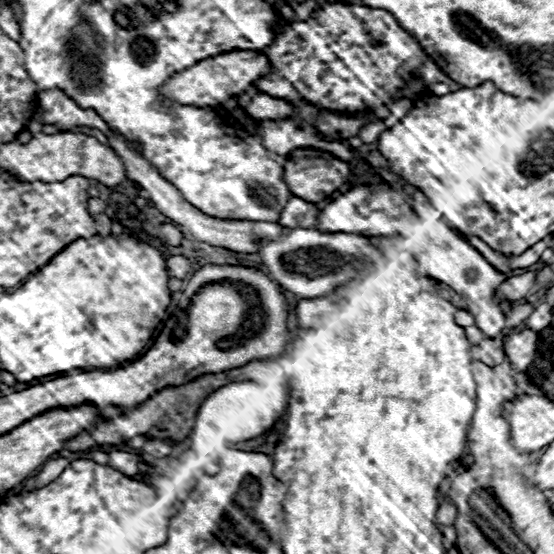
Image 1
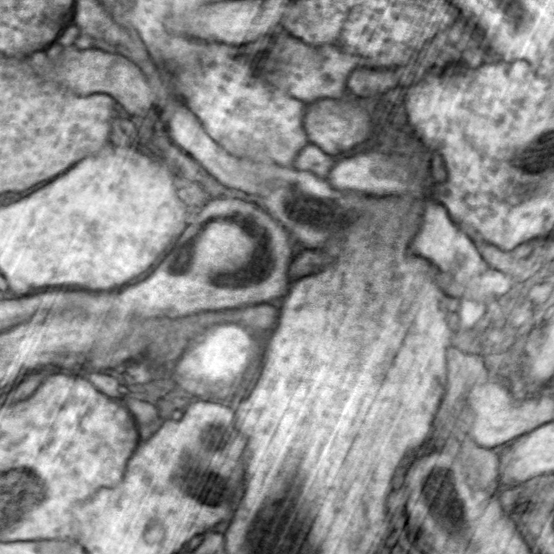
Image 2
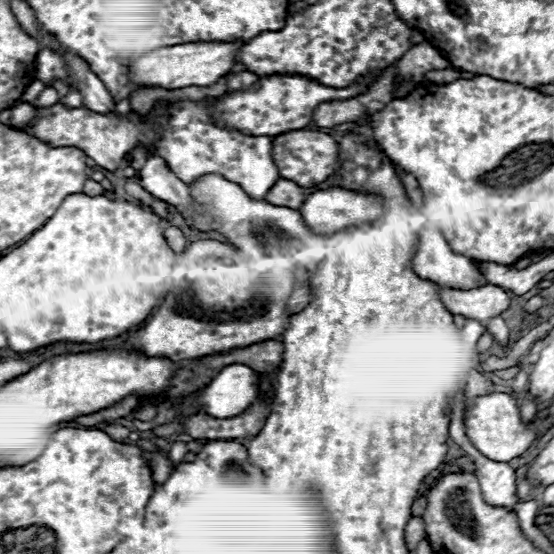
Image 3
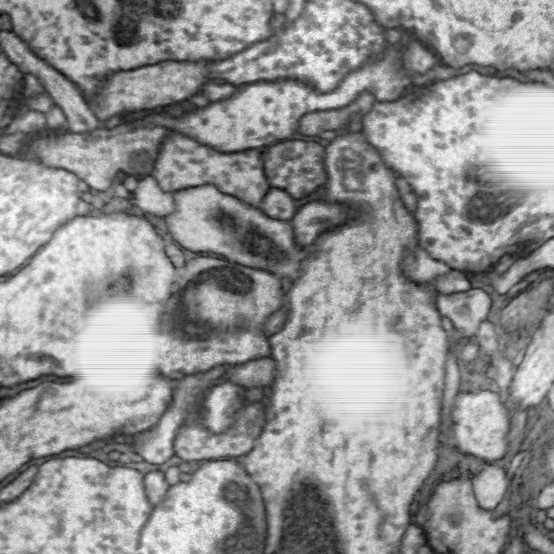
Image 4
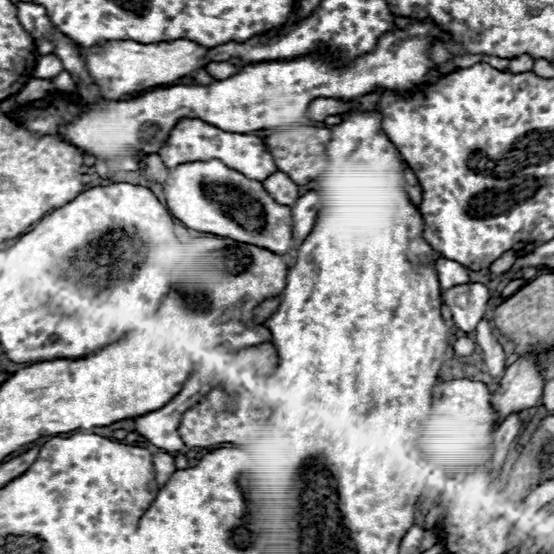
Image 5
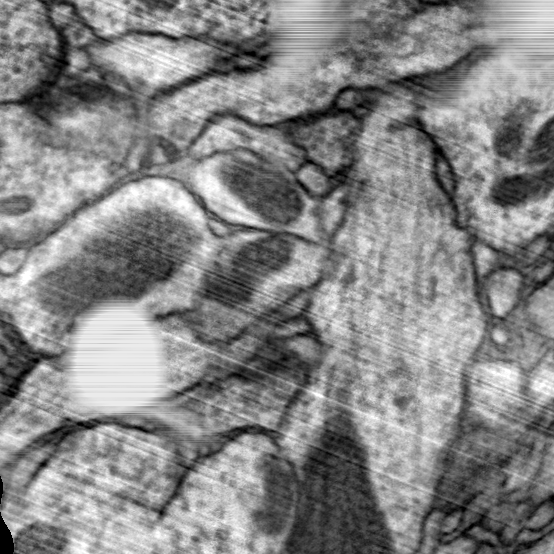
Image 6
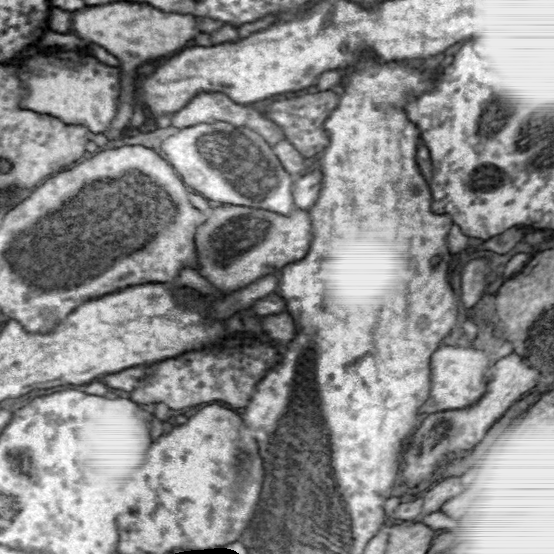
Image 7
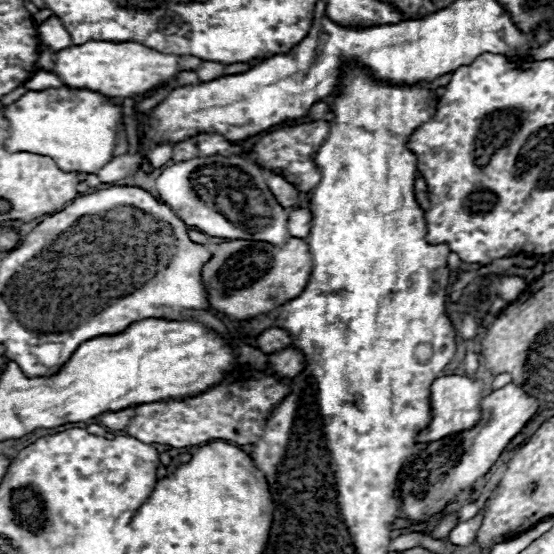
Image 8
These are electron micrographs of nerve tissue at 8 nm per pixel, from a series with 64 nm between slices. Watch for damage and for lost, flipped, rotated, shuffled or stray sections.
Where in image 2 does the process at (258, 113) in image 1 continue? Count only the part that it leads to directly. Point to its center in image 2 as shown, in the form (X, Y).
(290, 48)

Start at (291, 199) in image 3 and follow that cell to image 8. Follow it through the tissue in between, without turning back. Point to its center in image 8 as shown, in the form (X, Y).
(286, 194)

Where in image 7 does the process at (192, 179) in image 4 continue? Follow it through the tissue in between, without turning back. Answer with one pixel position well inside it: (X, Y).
(206, 108)

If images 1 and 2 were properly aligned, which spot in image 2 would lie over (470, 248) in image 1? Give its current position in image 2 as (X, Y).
(463, 235)

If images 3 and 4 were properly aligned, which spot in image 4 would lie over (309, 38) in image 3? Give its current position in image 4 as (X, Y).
(293, 48)

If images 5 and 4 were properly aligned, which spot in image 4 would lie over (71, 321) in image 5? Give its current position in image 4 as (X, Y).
(55, 347)

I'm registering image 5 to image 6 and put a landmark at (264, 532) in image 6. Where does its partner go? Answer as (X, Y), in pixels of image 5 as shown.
(240, 547)

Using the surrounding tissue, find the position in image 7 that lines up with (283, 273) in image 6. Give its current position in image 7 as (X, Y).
(257, 250)

